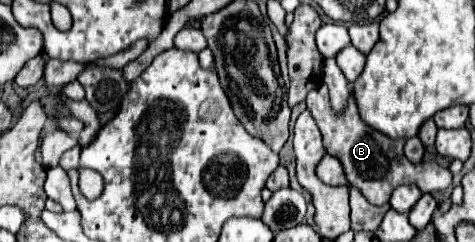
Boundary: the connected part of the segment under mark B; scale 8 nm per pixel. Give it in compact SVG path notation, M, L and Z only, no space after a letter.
M320 84L320 88L314 88L312 92L308 92L306 104L322 132L326 152L336 156L344 164L350 186L356 186L370 204L374 206L386 204L390 200L392 190L400 184L416 184L422 192L436 192L452 186L452 172L448 168L442 168L436 162L412 164L410 160L406 160L402 152L404 140L388 140L384 134L368 128L360 120L352 96L348 100L348 112L344 112L344 116L336 116L332 112L326 84Z

